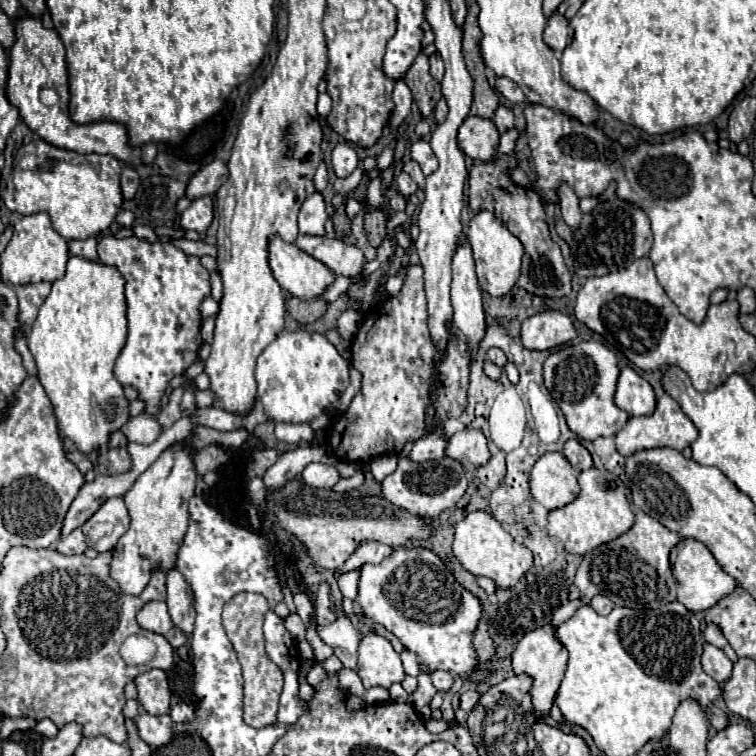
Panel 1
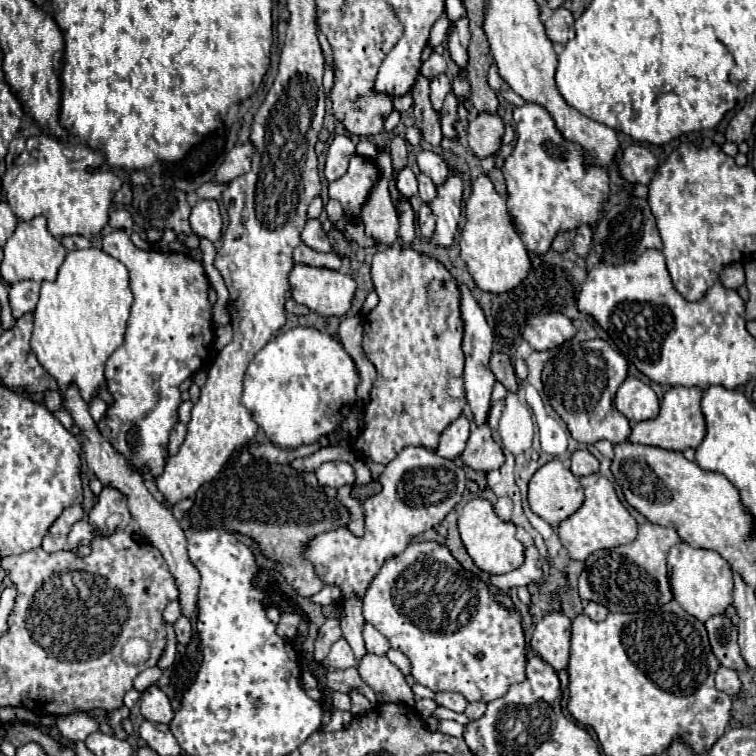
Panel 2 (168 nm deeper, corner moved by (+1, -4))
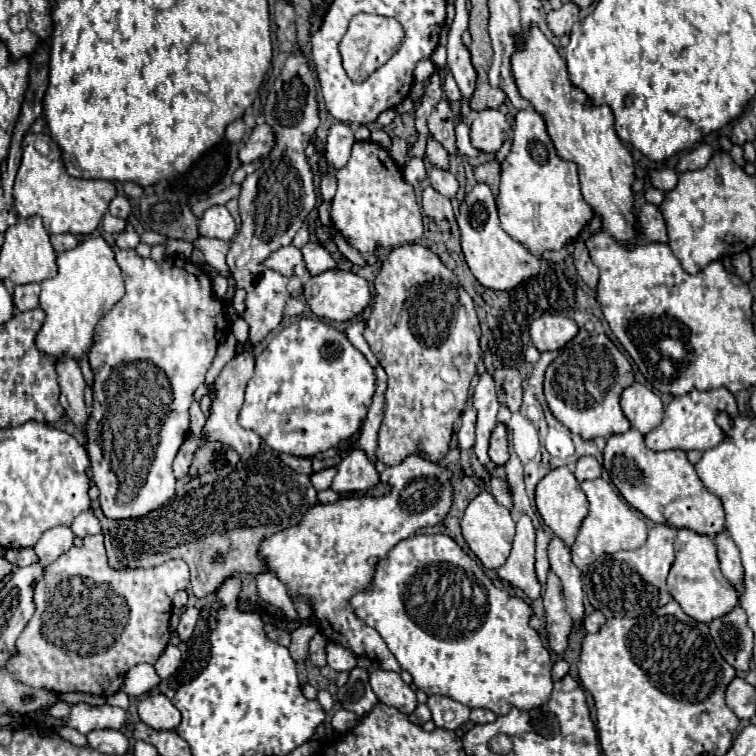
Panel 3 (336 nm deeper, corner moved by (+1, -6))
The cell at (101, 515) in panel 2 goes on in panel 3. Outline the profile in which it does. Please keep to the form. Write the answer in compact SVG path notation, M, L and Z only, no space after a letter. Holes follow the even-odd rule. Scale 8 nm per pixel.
M114 248L114 254L126 282L126 294L94 330L94 344L88 350L94 372L94 404L84 434L92 480L100 490L100 508L108 518L120 520L146 516L174 496L172 460L190 432L188 410L194 402L194 390L204 382L216 356L216 332L220 332L216 314L224 314L224 302L214 296L208 274L190 260L168 256L158 264L152 258L140 258L134 250Z

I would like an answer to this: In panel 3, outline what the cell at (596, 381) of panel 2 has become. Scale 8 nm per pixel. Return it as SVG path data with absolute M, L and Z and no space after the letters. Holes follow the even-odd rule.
M606 334L590 336L582 344L568 344L560 356L548 366L544 378L544 394L556 420L568 426L584 440L596 436L608 438L630 428L620 408L620 394L634 382L634 372L626 356L614 346Z

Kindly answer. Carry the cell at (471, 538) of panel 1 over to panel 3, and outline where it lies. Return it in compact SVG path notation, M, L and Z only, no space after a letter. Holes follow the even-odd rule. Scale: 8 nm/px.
M480 492L468 504L460 524L462 524L464 540L468 542L470 550L480 558L480 562L486 568L500 568L506 562L512 548L512 538L514 538L514 520L510 516L510 510L498 504L490 492Z

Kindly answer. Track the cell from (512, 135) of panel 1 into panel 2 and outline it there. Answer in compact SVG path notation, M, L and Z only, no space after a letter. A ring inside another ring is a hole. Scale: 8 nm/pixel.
M478 176L472 184L472 194L466 202L466 226L462 230L460 250L476 286L484 292L508 292L516 288L530 272L528 250L514 230L506 200L494 190L494 184L488 176Z

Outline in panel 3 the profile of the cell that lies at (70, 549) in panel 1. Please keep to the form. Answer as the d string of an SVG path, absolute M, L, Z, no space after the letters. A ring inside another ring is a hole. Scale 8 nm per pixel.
M90 506L88 510L84 510L84 512L74 520L72 532L74 532L76 536L80 536L80 538L100 532L100 522L98 522L98 518L94 516L94 508L92 508L92 506Z

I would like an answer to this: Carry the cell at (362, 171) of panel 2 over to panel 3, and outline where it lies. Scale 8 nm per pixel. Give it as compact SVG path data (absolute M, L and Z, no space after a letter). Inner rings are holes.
M354 142L348 164L332 170L332 176L338 184L330 208L332 224L364 256L366 264L376 264L380 248L412 244L422 238L422 214L414 188L404 180L388 150L374 142Z

